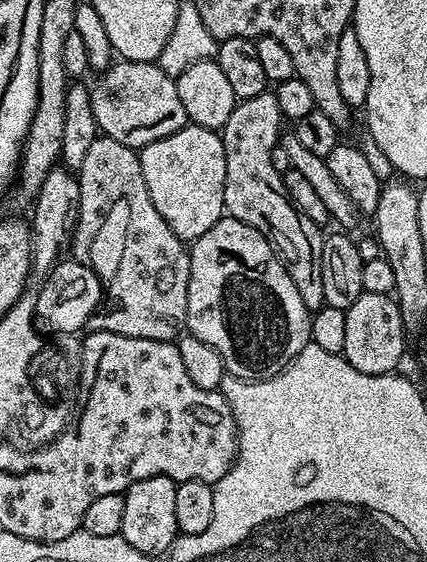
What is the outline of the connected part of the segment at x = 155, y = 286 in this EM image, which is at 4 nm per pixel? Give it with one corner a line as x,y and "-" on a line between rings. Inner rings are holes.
98,136
94,144
90,144
86,152
86,160
82,160
82,168
78,172
80,182
80,216
92,218
90,210
106,212
106,208
122,208
128,202
128,210
132,210
130,230
128,230
128,250
126,256
118,260
118,268
114,278
126,280
126,336
145,338
159,342
172,342
181,337
188,321
188,289
190,288
190,253
189,247
162,220
158,208
154,208
154,200
150,200
150,192
146,188
146,180
142,176
140,155
133,147
118,144
118,140

